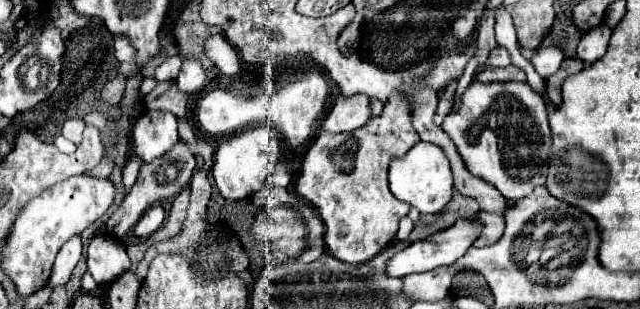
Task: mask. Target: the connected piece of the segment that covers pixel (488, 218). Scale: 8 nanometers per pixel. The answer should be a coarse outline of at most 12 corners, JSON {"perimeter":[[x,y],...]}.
{"perimeter":[[479,210],[483,230],[473,246],[491,246],[501,238],[505,220],[501,214]]}

